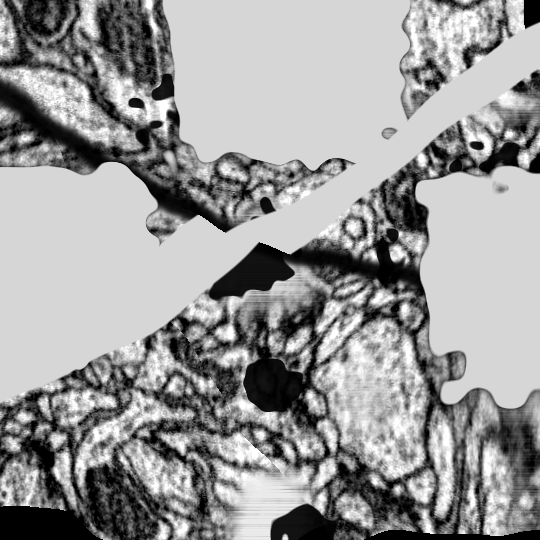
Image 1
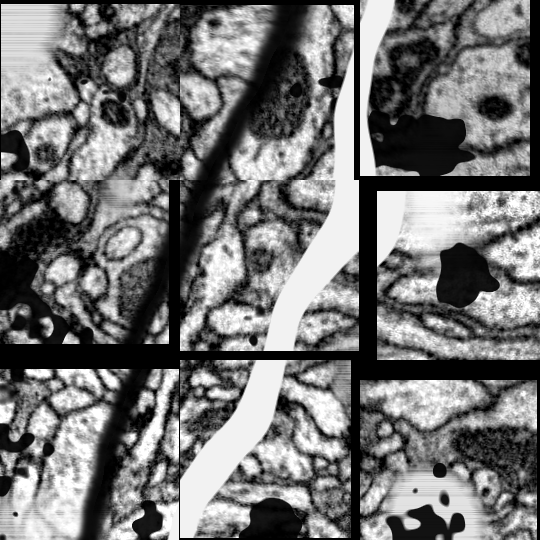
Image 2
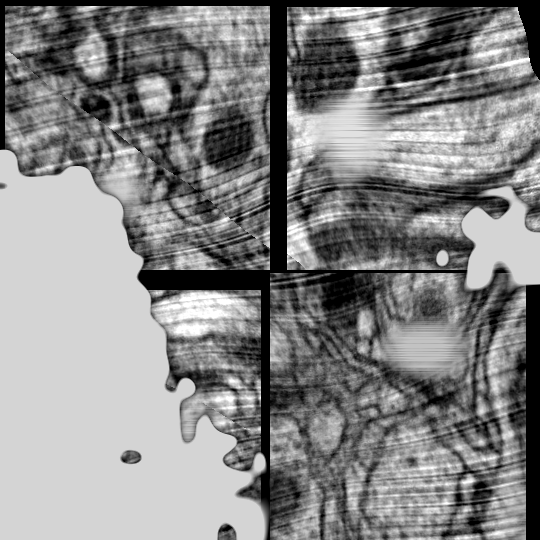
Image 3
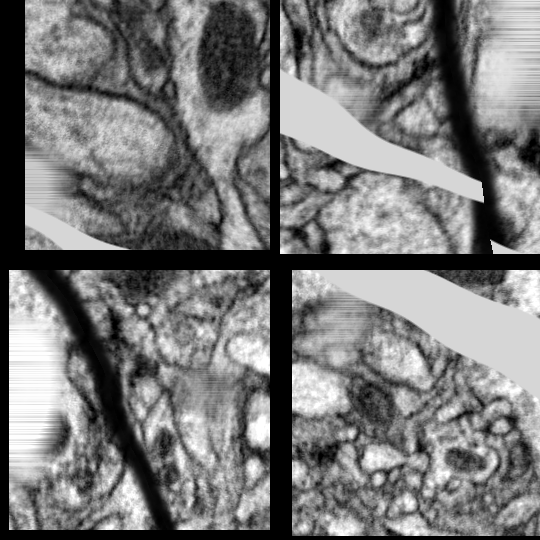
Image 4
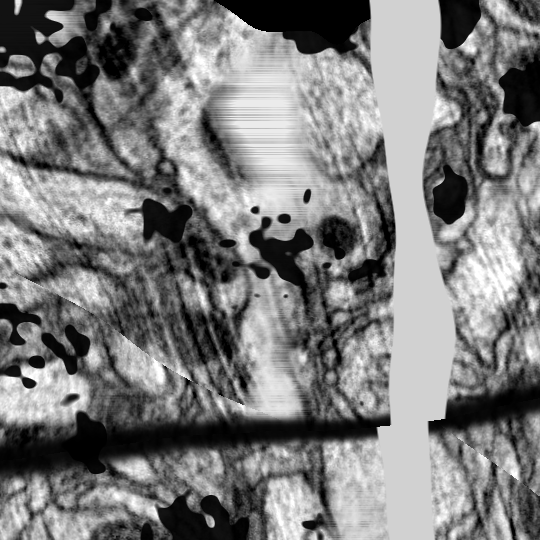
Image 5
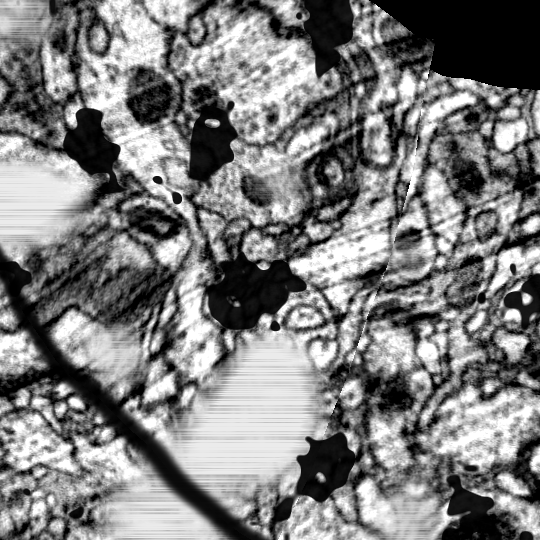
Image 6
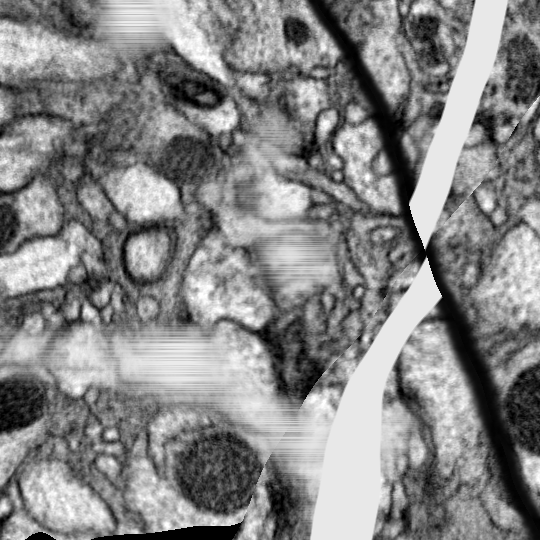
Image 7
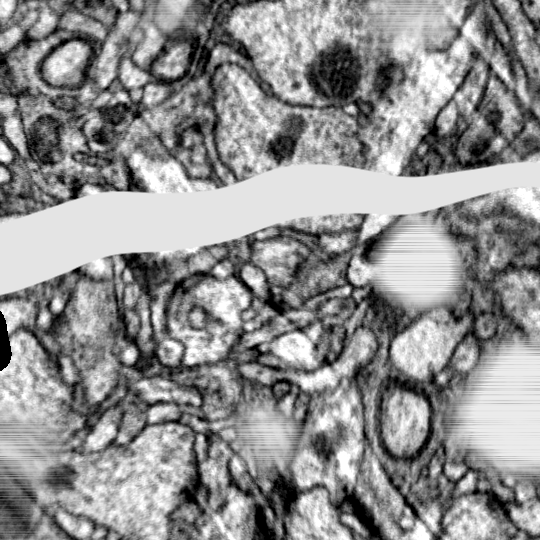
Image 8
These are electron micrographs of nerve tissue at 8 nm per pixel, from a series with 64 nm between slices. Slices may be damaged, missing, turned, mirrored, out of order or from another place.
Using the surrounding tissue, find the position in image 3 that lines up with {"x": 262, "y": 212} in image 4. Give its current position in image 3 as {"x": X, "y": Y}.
{"x": 252, "y": 199}

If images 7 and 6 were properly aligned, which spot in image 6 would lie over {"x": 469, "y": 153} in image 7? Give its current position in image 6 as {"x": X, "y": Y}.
{"x": 388, "y": 340}

